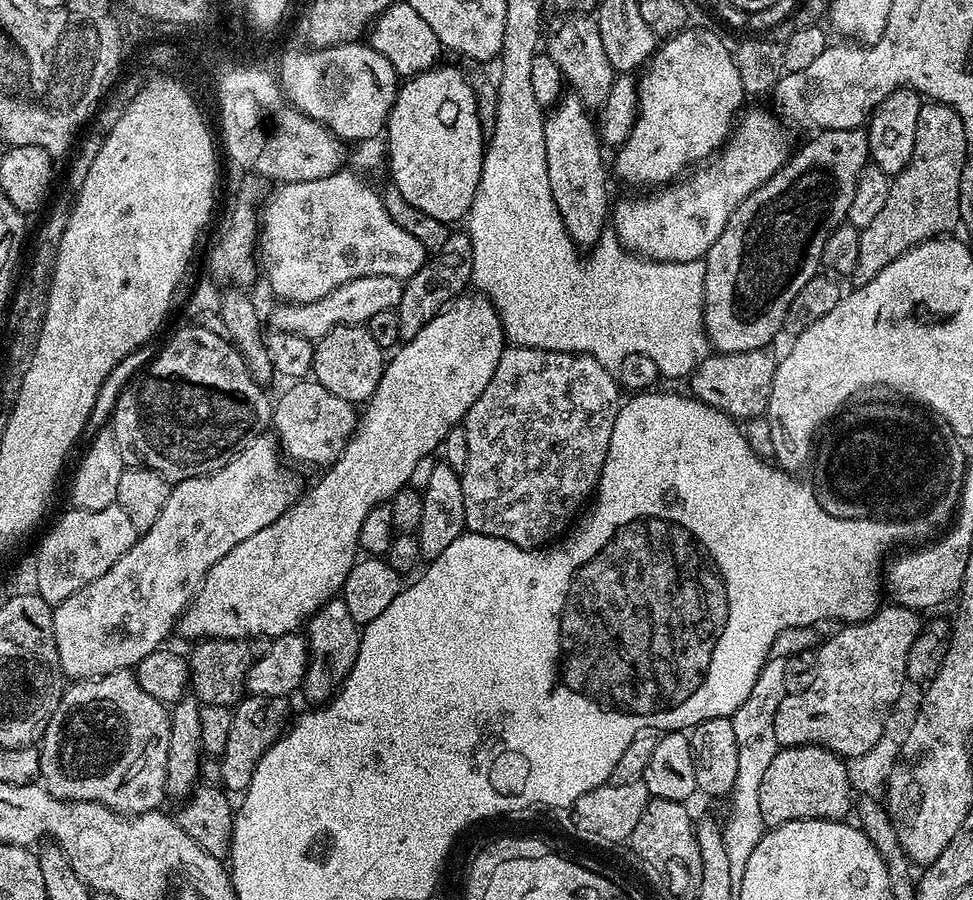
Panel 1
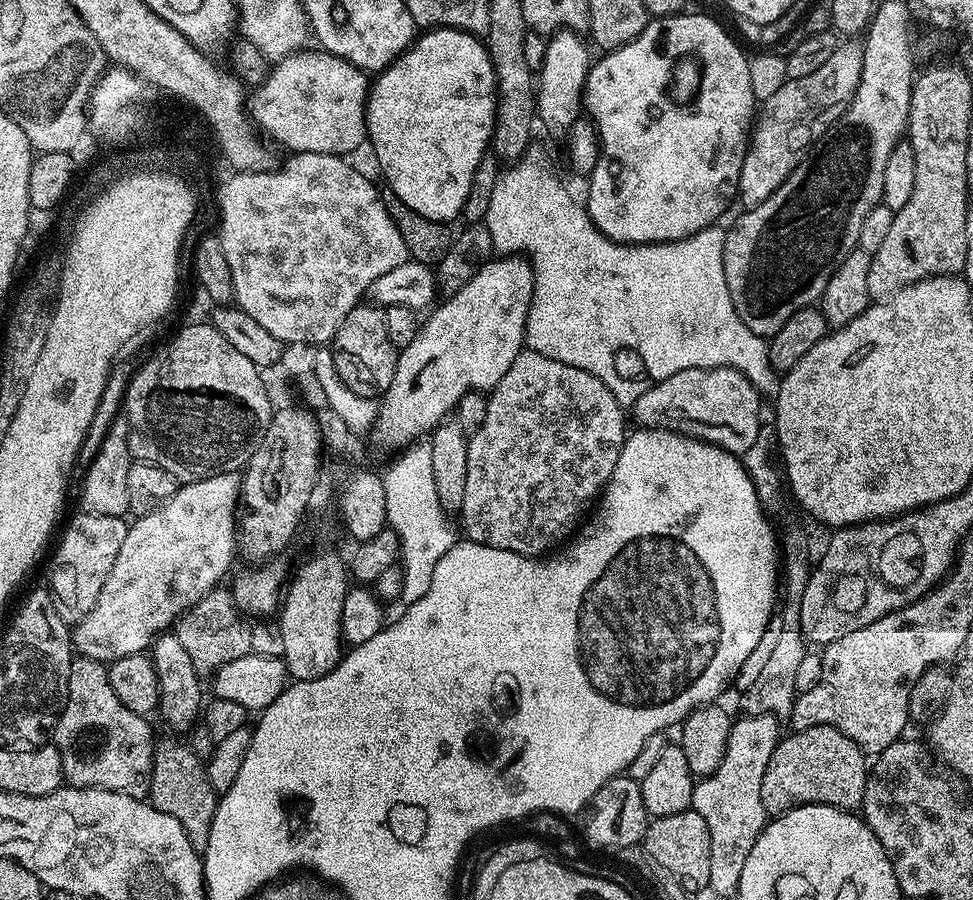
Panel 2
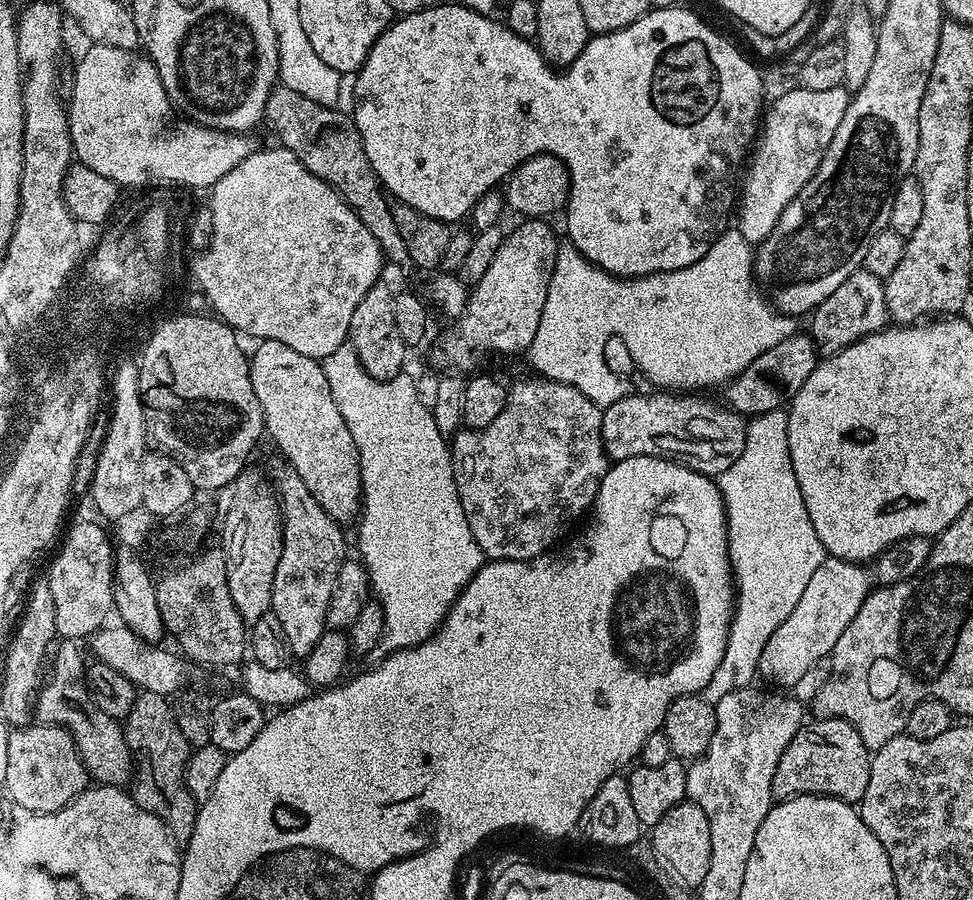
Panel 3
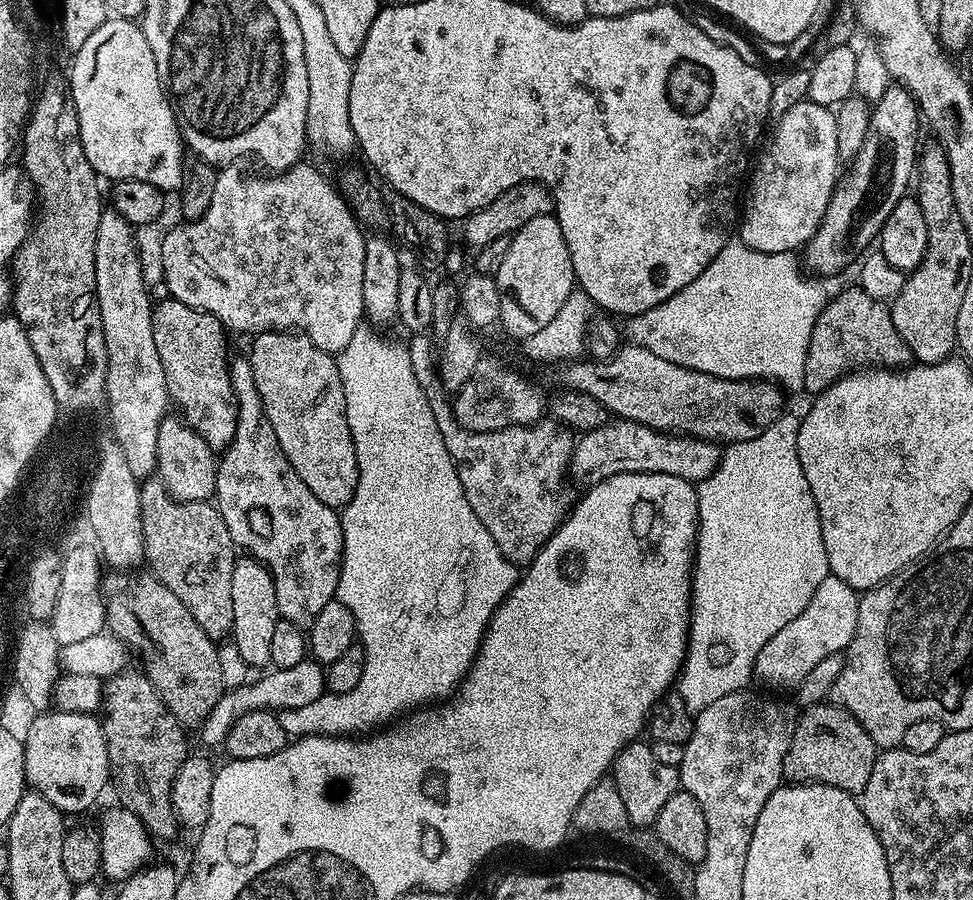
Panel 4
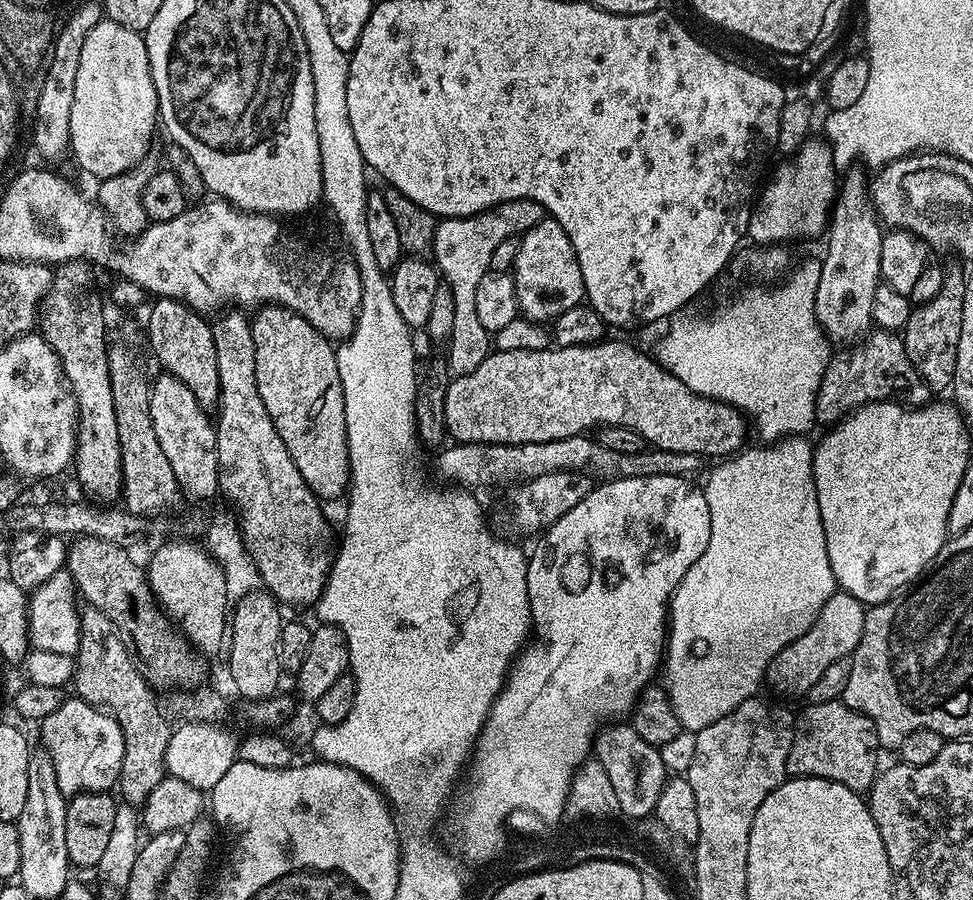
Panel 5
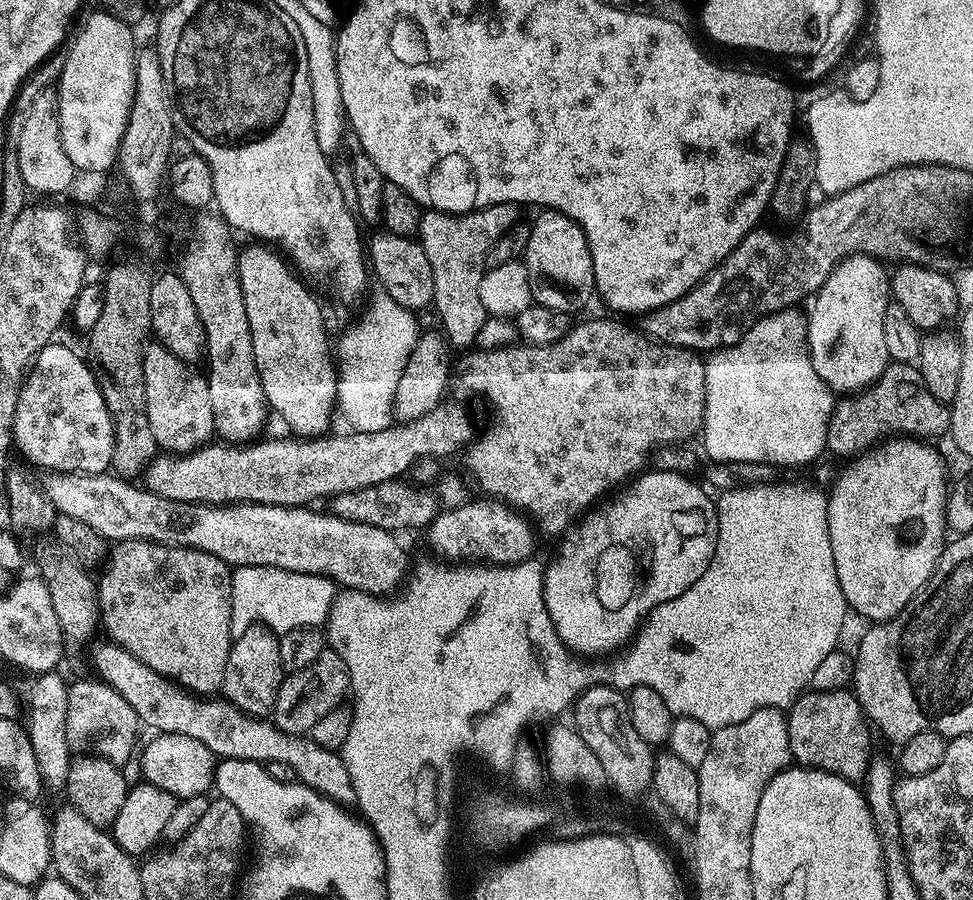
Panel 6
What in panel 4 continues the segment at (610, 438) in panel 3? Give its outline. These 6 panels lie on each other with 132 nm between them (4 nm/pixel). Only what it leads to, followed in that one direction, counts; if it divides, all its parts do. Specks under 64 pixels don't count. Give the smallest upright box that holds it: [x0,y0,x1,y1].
[568,418,721,489]

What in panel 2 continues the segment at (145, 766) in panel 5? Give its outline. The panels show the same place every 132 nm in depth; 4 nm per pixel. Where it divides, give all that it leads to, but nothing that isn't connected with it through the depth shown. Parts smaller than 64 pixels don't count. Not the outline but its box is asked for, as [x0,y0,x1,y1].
[150,738,218,850]

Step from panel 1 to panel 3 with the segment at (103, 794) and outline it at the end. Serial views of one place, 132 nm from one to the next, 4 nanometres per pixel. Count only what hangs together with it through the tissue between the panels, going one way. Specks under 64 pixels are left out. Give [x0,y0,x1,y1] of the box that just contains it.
[35,639,134,786]

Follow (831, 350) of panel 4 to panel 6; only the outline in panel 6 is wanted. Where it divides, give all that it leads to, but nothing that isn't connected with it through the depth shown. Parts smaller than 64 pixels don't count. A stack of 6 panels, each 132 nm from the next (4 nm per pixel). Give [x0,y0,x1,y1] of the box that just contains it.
[826,363,952,458]

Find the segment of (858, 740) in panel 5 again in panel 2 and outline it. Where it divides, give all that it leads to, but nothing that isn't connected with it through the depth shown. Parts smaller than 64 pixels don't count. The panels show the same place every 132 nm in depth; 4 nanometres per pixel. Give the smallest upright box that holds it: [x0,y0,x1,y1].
[762,724,870,813]

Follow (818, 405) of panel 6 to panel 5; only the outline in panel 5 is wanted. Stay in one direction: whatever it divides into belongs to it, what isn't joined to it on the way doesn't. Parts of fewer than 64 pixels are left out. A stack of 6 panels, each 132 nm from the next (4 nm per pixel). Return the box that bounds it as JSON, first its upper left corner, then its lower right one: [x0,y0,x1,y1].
[654,258,830,442]

